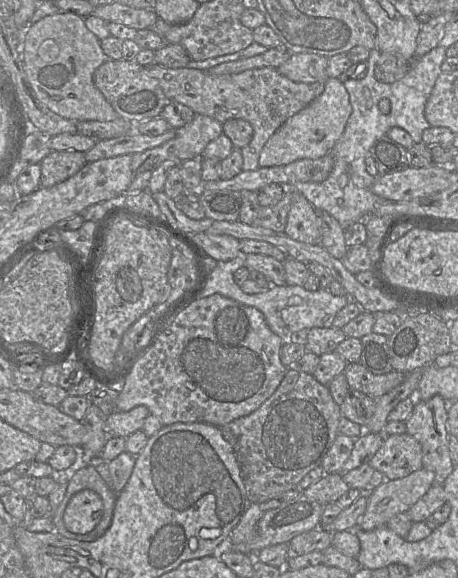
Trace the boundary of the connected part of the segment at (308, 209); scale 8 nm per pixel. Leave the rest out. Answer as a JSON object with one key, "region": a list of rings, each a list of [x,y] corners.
{"region":[[[297,191],[292,200],[284,233],[291,239],[309,244],[321,244],[321,219],[313,205]]]}

